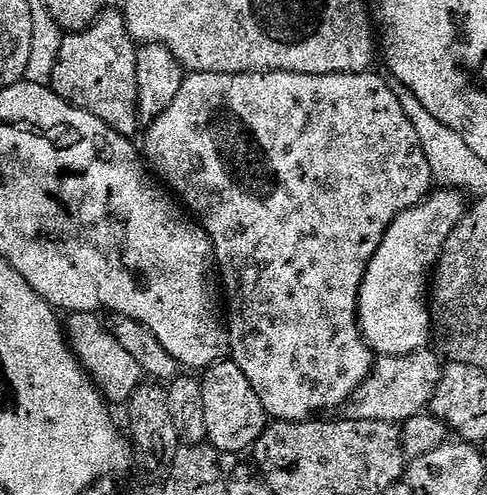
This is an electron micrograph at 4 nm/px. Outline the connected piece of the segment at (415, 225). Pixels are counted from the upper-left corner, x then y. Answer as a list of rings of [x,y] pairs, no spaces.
[[[441,188],[430,193],[420,206],[400,214],[390,224],[381,241],[381,247],[369,261],[369,266],[365,269],[365,278],[361,281],[359,325],[365,341],[378,355],[404,356],[426,349],[425,322],[427,326],[427,291],[431,286],[431,271],[437,265],[447,236],[451,236],[451,232],[465,215],[467,202],[461,198],[464,197],[460,193],[449,188]]]

